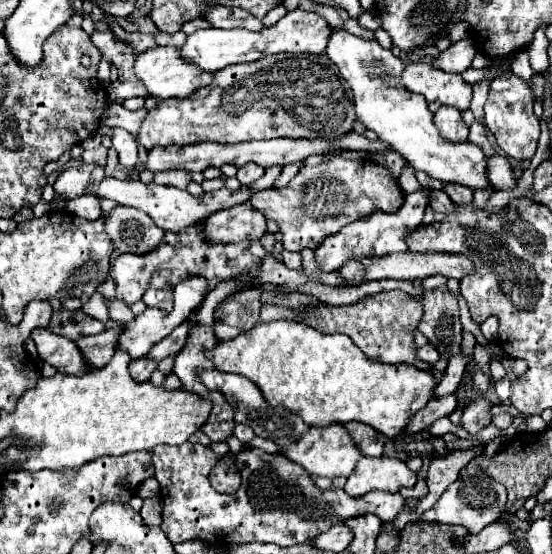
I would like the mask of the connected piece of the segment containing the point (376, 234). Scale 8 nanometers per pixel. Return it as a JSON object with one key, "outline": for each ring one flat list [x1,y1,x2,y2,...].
{"outline":[[421,187,419,191,405,197,405,203,399,211,385,215,383,211,375,210,371,217,365,217,363,221,357,221,355,225,347,225,345,229,335,233,335,237,327,237,327,241,323,241,323,245,319,245,319,249,315,251,315,255,319,257,319,265,323,265,323,269,331,271,331,269,339,269,339,265,343,265,343,261,351,261,351,257,367,257,367,255,381,257,387,253,409,251,405,237,411,229,415,229,423,221,425,209,427,209,427,199,423,197,423,187]]}

